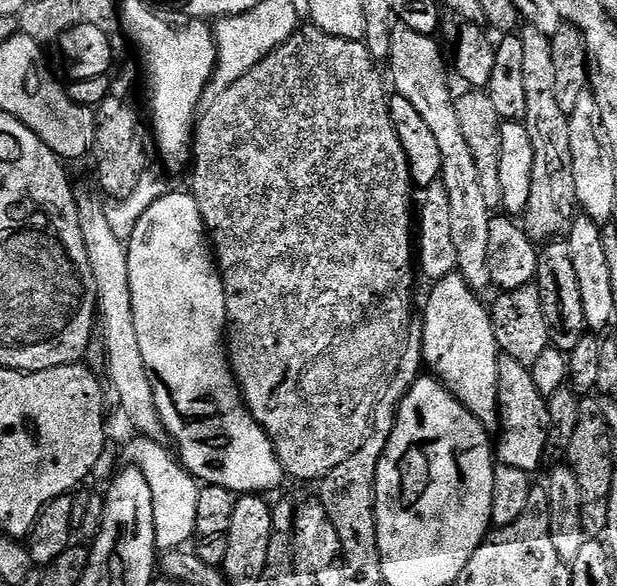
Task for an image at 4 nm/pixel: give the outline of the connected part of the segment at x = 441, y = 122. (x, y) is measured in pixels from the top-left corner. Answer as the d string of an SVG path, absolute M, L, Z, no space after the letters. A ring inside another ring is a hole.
M396 24L388 36L388 68L392 71L395 95L406 98L422 114L422 122L430 126L438 151L442 154L440 177L446 186L447 201L450 202L450 236L456 256L457 273L473 291L482 292L491 285L488 262L488 226L492 217L486 206L478 182L477 164L474 162L472 147L458 125L454 92L444 77L446 60L440 57L440 50L431 35L410 30L404 24Z

